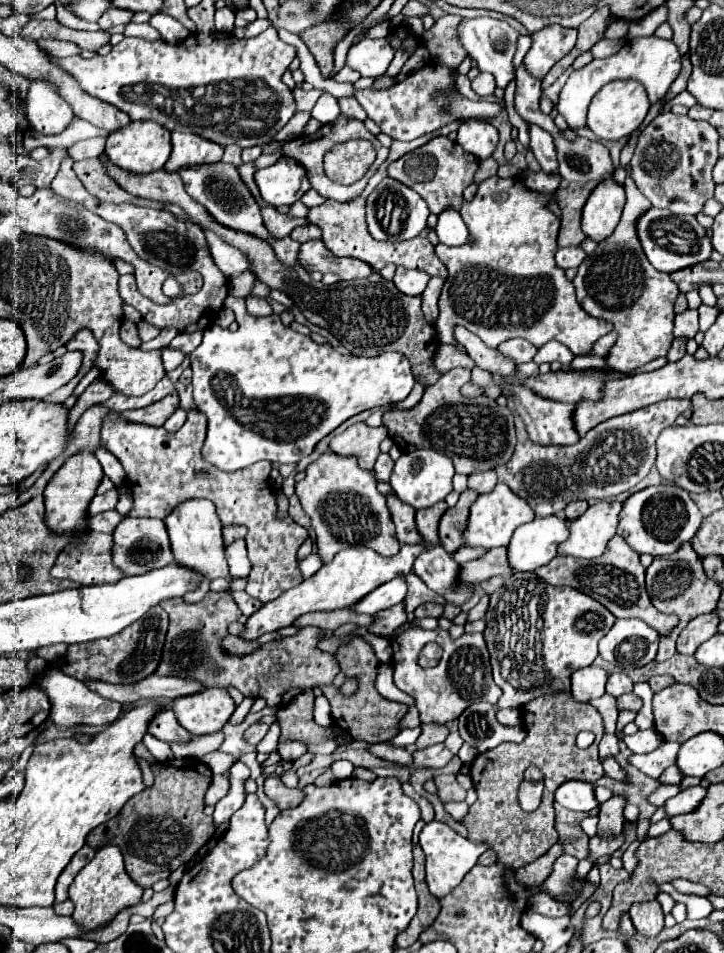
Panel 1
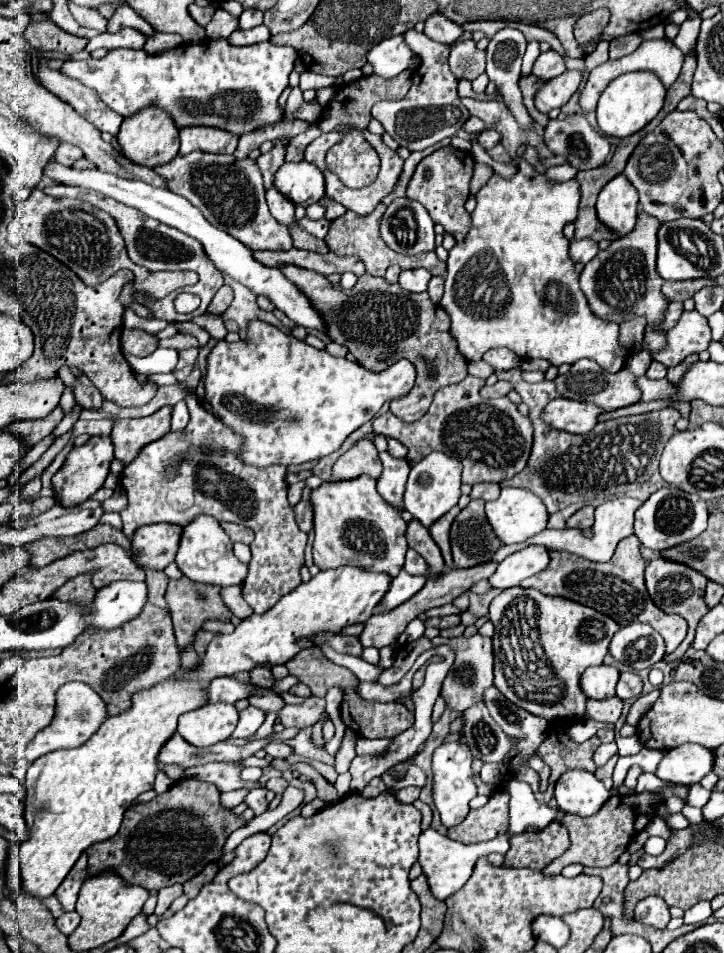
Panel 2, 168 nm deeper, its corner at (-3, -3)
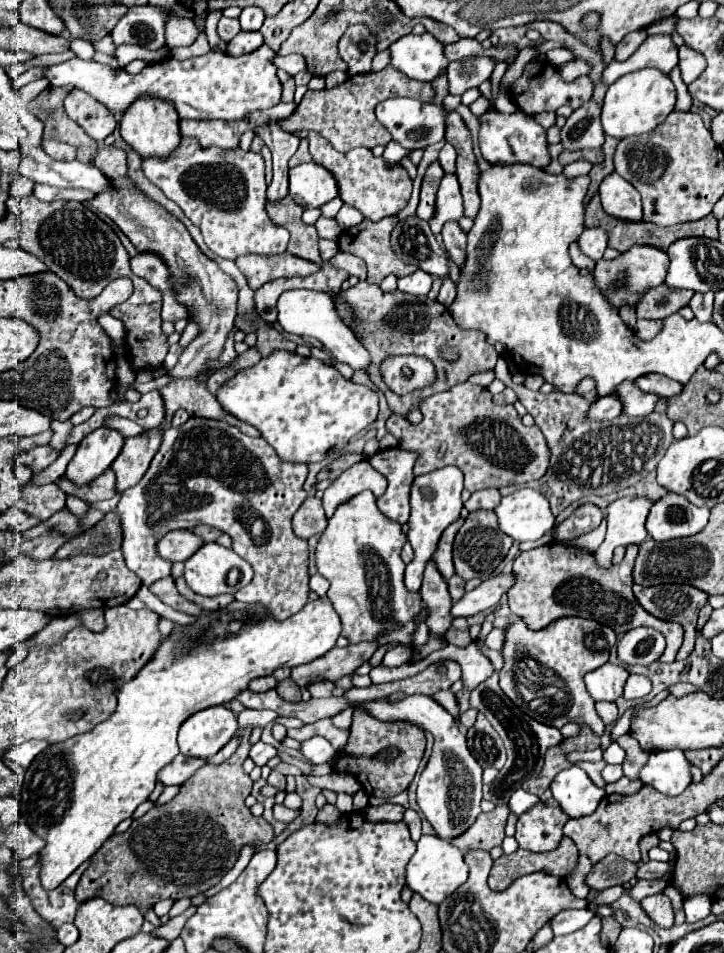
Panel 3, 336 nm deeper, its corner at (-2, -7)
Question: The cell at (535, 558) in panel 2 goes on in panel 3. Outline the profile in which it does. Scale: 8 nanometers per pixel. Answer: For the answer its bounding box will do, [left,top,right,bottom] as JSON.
[451,574,515,618]

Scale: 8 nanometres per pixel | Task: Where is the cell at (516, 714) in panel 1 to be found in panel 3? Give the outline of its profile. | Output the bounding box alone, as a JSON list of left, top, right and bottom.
[471,622,563,804]

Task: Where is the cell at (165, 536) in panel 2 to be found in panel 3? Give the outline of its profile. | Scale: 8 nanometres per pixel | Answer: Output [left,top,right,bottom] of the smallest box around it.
[157,530,205,562]

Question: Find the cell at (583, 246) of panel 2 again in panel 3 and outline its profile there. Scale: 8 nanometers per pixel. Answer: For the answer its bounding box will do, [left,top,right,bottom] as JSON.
[579,228,607,260]

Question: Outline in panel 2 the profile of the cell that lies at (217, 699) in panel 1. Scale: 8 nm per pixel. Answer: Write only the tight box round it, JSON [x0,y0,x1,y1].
[178,704,238,746]

